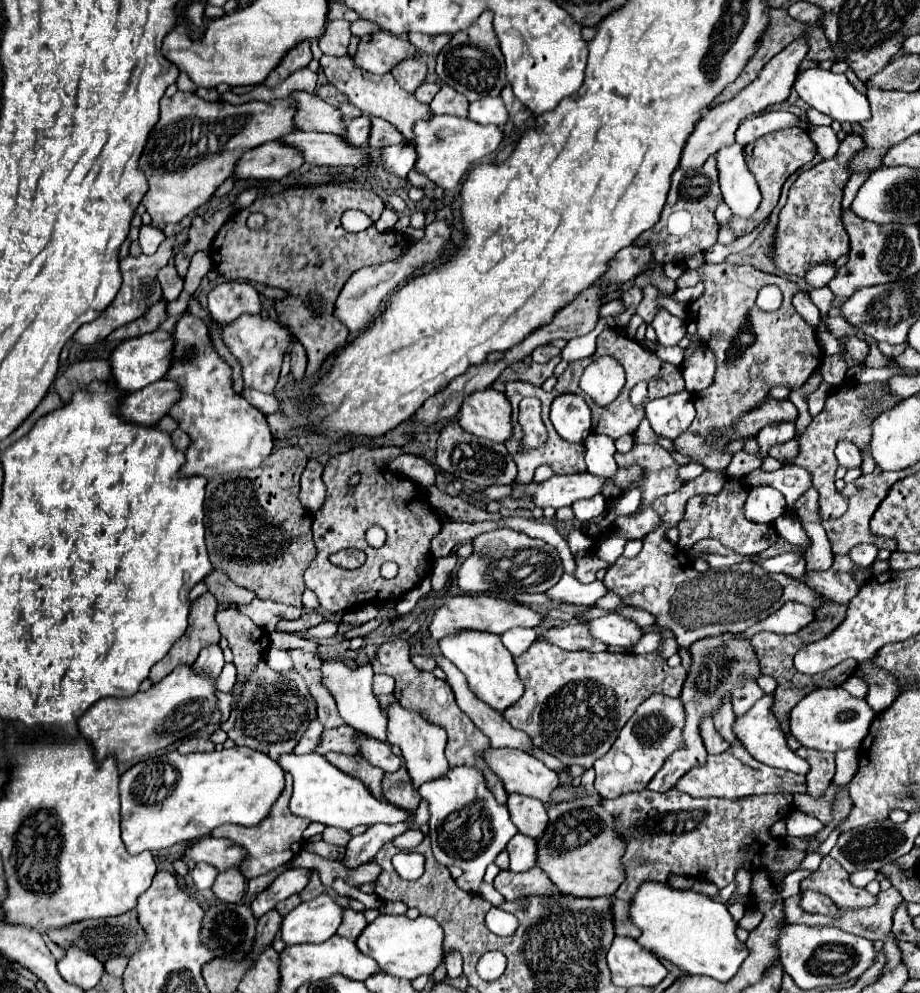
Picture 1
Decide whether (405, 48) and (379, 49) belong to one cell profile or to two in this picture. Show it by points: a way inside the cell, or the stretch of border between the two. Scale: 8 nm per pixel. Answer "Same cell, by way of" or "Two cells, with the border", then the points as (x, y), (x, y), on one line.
Same cell, by way of (392, 50)

